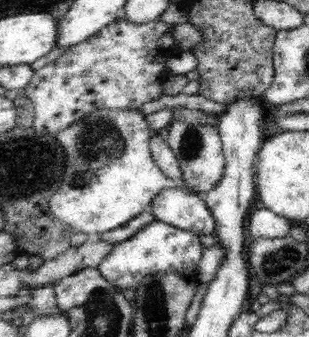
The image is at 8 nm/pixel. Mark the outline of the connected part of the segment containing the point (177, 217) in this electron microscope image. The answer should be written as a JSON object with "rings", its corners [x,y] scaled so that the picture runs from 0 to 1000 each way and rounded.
{"rings":[[[595,561],[518,564],[479,614],[515,659],[641,700],[696,694],[699,659],[667,596]]]}

